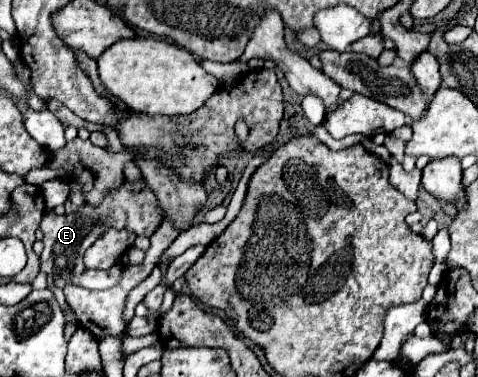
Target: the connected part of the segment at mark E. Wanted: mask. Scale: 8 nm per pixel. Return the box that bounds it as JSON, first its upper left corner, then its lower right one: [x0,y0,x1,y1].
[40,183,162,281]

